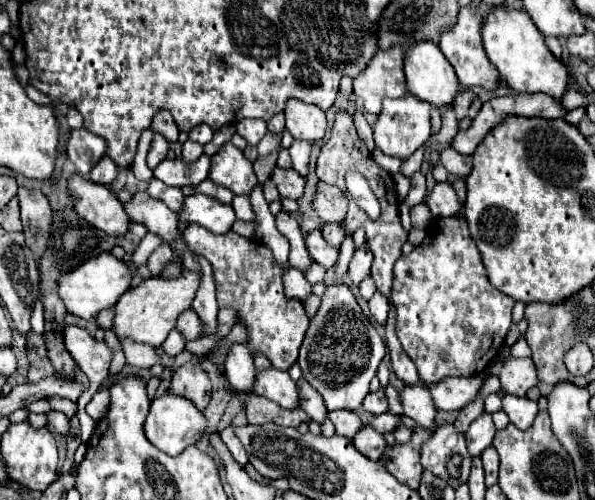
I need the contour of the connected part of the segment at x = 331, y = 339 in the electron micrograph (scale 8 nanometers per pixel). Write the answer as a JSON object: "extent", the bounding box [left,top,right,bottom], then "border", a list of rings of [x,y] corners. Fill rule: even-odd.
{"extent":[299,282,385,410],"border":[[[333,282],[321,296],[321,306],[311,318],[299,352],[303,378],[323,396],[327,410],[357,410],[369,394],[369,382],[385,356],[385,342],[377,328],[363,314],[351,288],[345,282]]]}

